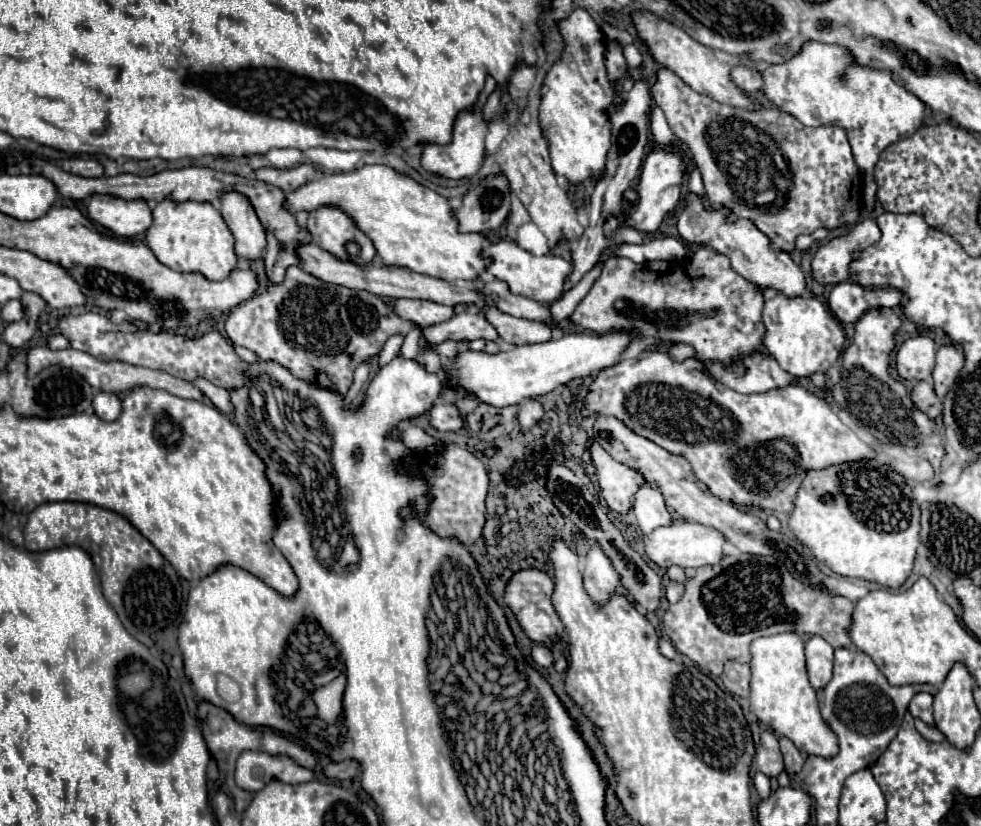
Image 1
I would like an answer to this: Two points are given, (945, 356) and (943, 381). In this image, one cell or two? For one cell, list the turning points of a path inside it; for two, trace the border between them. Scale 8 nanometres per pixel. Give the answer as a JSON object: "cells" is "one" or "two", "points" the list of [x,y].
{"cells":"one","points":[[943,369]]}

